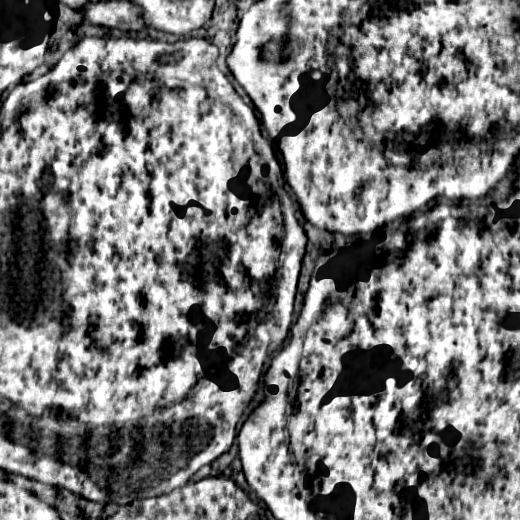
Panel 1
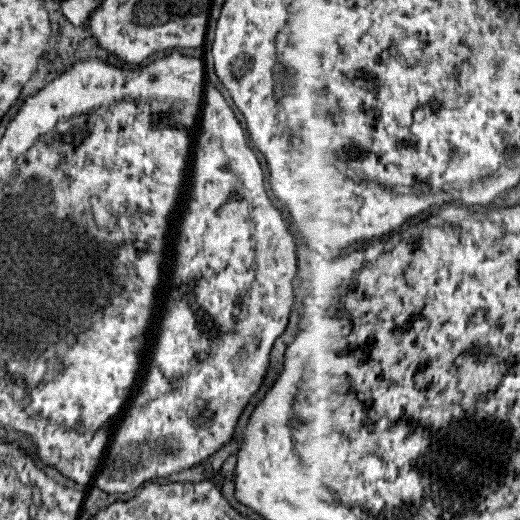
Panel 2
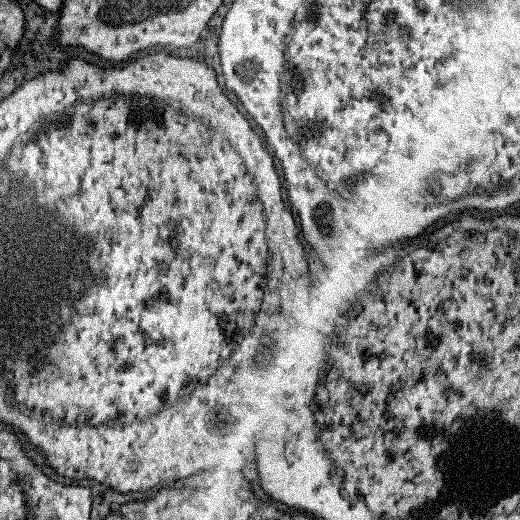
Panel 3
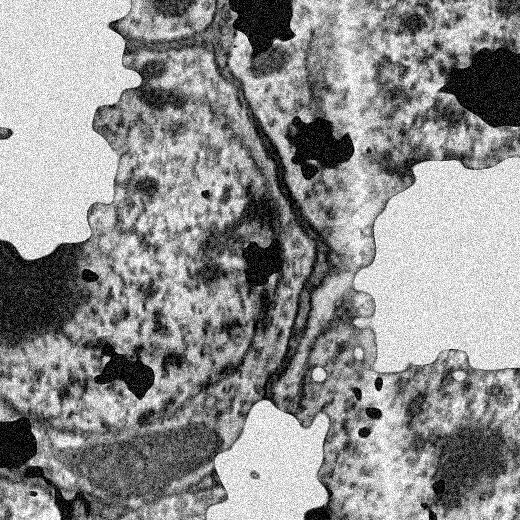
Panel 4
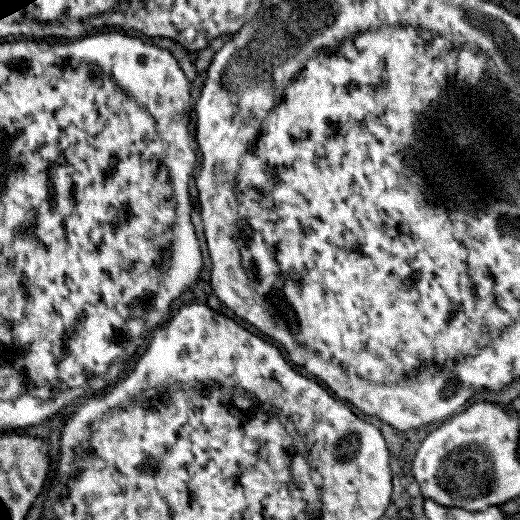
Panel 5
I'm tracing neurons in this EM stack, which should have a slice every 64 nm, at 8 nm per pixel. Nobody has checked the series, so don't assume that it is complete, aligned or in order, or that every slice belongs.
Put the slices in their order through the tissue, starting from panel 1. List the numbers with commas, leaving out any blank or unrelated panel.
1, 4, 5, 2, 3

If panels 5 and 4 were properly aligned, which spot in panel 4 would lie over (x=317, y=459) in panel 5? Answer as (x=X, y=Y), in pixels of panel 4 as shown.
(x=297, y=65)

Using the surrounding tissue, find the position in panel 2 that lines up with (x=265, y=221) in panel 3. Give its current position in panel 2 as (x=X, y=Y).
(x=249, y=217)

